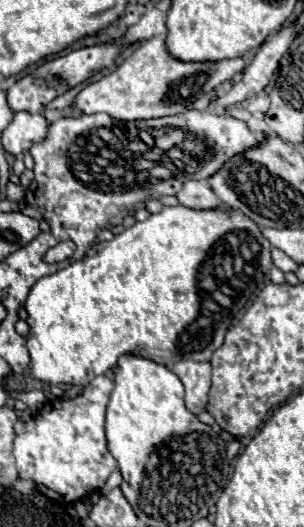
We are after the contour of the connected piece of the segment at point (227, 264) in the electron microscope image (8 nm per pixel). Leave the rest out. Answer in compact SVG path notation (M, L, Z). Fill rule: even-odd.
M164 206L158 214L150 214L144 222L136 222L134 226L126 228L122 234L114 236L114 240L110 242L96 242L82 260L72 262L70 266L40 278L34 288L30 290L30 296L26 300L26 310L28 310L28 324L30 324L30 334L26 336L28 342L28 352L30 352L30 368L32 368L32 376L36 380L42 380L46 384L80 384L86 386L90 380L94 380L96 376L104 374L106 370L114 368L118 358L122 354L128 352L140 352L144 358L150 358L158 364L164 364L171 368L180 362L180 360L196 360L196 362L206 362L210 360L210 356L214 354L214 350L218 350L224 342L224 334L234 318L234 314L238 314L248 298L252 296L252 292L260 284L266 280L270 268L272 268L272 258L270 258L270 242L262 236L258 224L254 224L254 220L250 220L248 216L242 216L242 212L234 210L234 208L214 208L214 210L194 210L194 208L186 208L186 206Z

